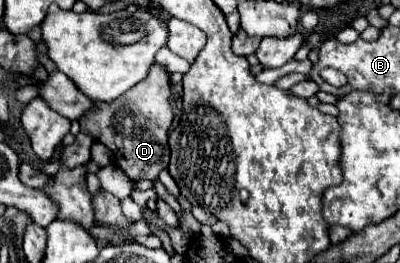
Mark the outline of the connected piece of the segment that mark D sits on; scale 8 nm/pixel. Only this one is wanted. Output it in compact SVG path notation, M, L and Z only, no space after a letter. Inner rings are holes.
M154 63L150 75L122 95L116 103L96 103L90 115L80 119L82 133L96 135L92 139L104 143L114 153L114 163L132 179L158 179L158 173L168 167L170 149L168 149L168 129L172 125L172 107L170 107L170 81L162 65ZM126 103L126 111L124 111Z

